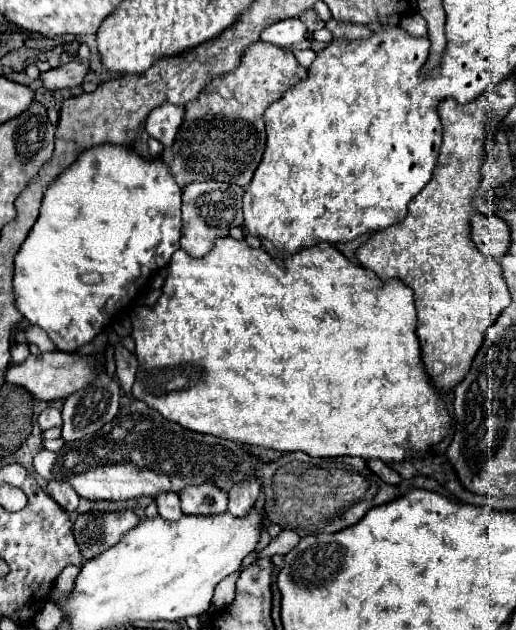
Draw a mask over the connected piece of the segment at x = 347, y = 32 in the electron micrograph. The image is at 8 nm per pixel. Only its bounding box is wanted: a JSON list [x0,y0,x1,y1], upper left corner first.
[326,21,372,39]

